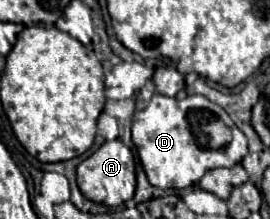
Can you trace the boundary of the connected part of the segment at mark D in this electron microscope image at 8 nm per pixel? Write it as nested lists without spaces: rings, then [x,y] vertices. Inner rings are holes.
[[[155,94],[149,106],[141,112],[135,112],[131,136],[137,148],[139,162],[147,174],[147,180],[155,188],[187,188],[201,180],[207,170],[221,168],[221,166],[235,166],[247,154],[247,138],[243,132],[233,130],[235,124],[231,122],[229,114],[211,102],[209,98],[195,94],[195,96],[177,96],[169,98],[163,94]],[[223,124],[229,132],[225,142],[217,138],[217,126]]]

